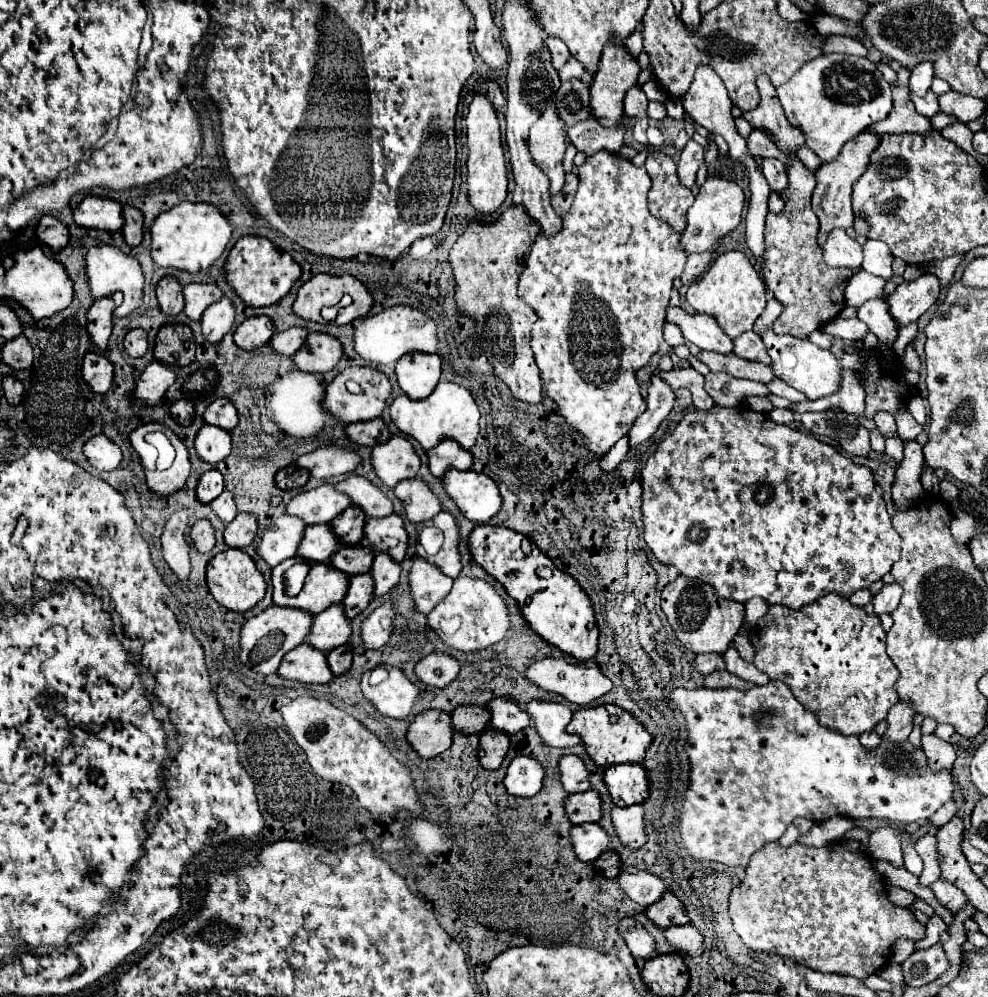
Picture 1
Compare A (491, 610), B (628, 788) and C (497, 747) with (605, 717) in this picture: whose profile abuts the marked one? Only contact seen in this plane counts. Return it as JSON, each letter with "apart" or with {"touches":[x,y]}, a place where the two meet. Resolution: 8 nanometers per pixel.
{"A":"apart","B":{"touches":[621,763]},"C":"apart"}

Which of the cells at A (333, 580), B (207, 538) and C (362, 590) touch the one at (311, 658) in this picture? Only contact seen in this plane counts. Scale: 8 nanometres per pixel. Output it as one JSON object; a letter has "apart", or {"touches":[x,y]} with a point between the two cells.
{"A":"apart","B":"apart","C":"apart"}

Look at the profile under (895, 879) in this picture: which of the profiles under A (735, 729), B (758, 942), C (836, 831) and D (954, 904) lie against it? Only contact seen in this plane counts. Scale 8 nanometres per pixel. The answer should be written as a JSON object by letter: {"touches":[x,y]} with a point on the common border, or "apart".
{"A":{"touches":[909,871]},"B":{"touches":[878,872]},"C":"apart","D":{"touches":[939,902]}}

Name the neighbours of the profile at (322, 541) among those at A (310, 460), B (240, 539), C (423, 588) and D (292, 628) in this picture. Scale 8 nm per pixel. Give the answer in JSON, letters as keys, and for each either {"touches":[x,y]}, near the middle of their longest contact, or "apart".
{"A":"apart","B":"apart","C":"apart","D":"apart"}

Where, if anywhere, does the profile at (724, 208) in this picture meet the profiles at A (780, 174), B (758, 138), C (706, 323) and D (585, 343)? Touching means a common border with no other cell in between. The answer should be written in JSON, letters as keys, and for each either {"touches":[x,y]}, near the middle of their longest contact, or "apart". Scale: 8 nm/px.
{"A":"apart","B":"apart","C":"apart","D":{"touches":[678,245]}}

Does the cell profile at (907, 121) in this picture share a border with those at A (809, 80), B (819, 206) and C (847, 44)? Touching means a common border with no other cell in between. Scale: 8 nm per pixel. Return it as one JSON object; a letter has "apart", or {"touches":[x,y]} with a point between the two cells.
{"A":{"touches":[885,118]},"B":{"touches":[872,133]},"C":"apart"}

